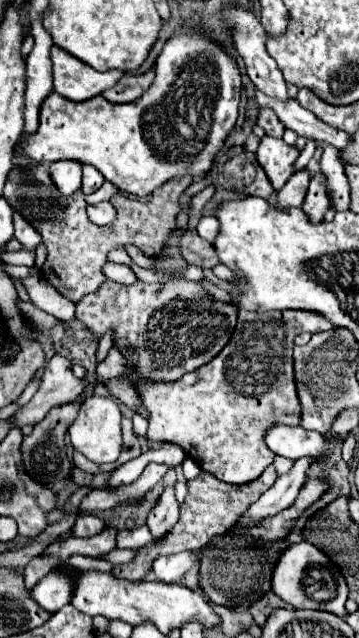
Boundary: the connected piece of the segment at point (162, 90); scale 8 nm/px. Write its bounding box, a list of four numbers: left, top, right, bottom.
[17,16,241,196]

